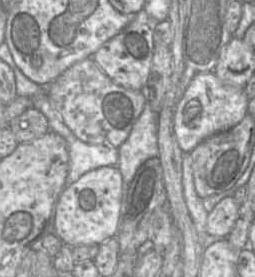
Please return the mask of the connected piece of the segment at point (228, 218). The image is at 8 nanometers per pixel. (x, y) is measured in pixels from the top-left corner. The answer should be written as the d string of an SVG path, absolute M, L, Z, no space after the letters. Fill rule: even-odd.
M233 197L222 199L208 213L205 233L210 239L227 238L238 216L239 205Z

